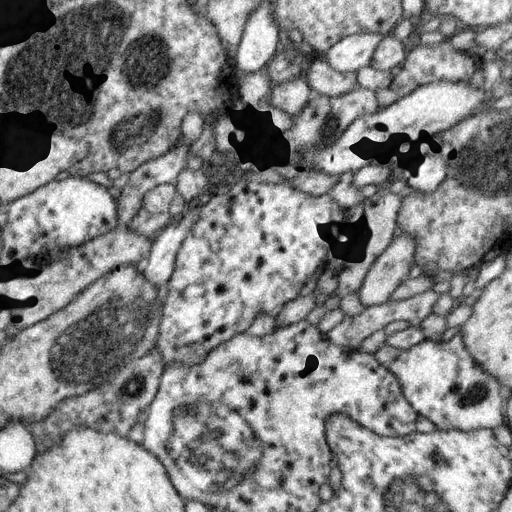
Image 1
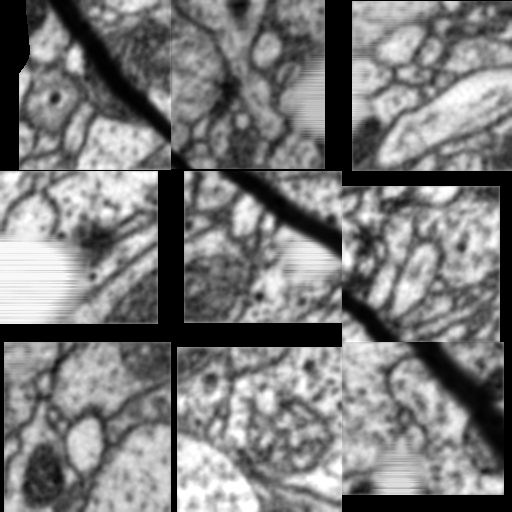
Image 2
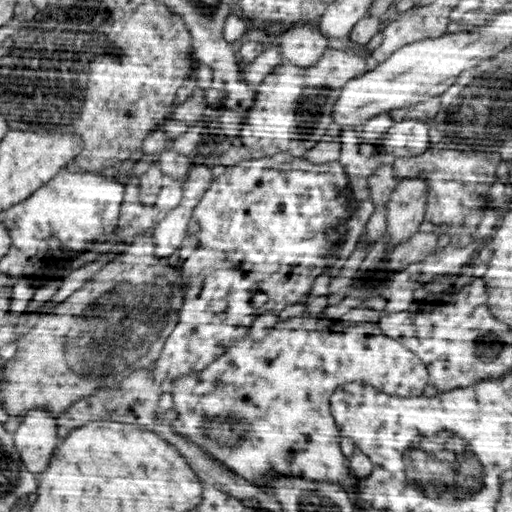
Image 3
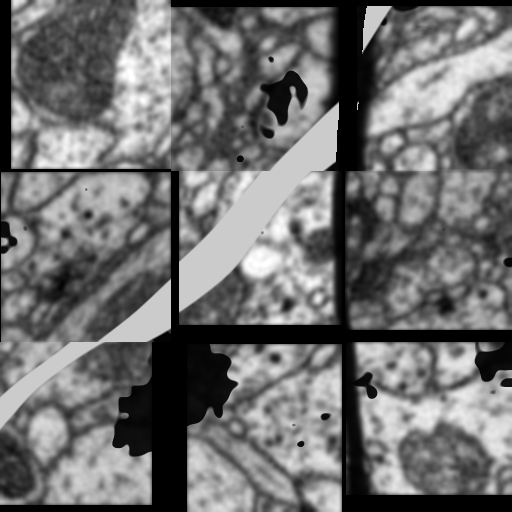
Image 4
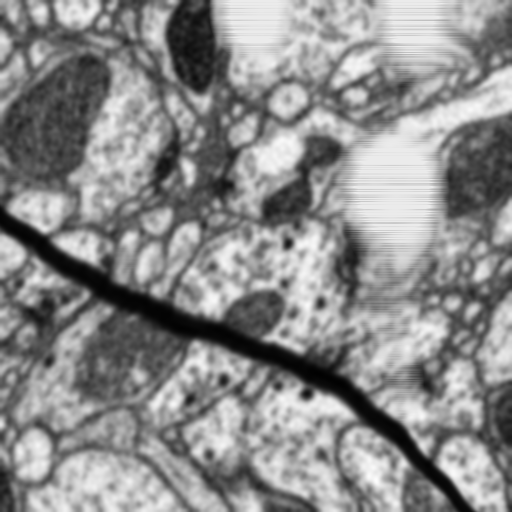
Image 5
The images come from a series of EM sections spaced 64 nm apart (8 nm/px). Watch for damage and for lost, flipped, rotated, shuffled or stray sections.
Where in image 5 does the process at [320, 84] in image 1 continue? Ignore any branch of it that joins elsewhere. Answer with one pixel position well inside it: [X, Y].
[288, 101]

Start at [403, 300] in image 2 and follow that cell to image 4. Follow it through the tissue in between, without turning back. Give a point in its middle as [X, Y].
[419, 191]

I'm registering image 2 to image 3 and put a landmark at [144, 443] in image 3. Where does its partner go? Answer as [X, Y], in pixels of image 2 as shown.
[201, 451]

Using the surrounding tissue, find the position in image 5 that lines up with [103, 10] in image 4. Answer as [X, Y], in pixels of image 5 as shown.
[78, 75]

